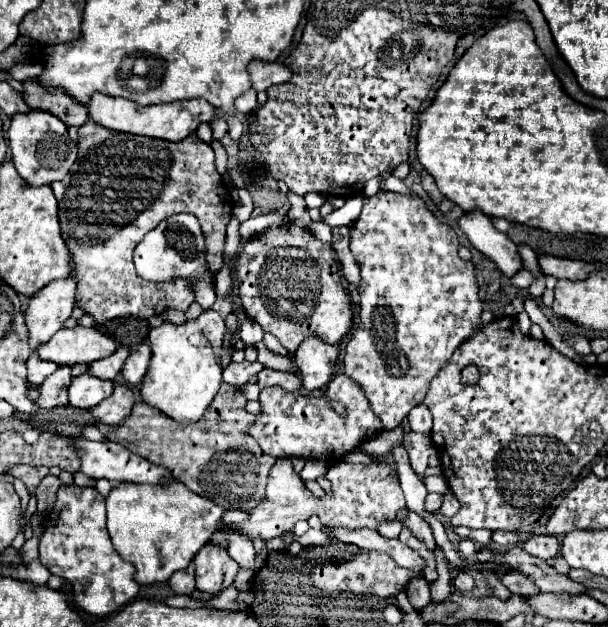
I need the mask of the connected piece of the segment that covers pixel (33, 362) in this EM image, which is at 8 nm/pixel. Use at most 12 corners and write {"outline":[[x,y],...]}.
{"outline":[[32,352],[28,358],[28,382],[40,386],[56,368]]}

